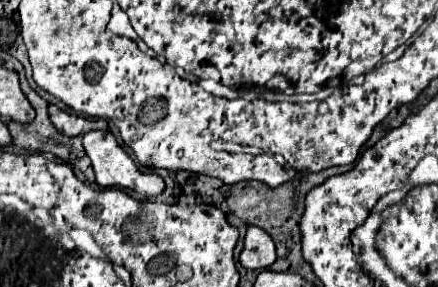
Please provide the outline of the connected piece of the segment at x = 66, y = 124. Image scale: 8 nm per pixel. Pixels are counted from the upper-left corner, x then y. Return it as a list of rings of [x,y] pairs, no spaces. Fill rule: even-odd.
[[[49,105],[49,119],[67,137],[83,135],[83,133],[89,133],[89,131],[95,131],[95,129],[107,129],[105,119],[79,117],[75,113],[67,113],[67,111],[59,109],[57,105]]]

